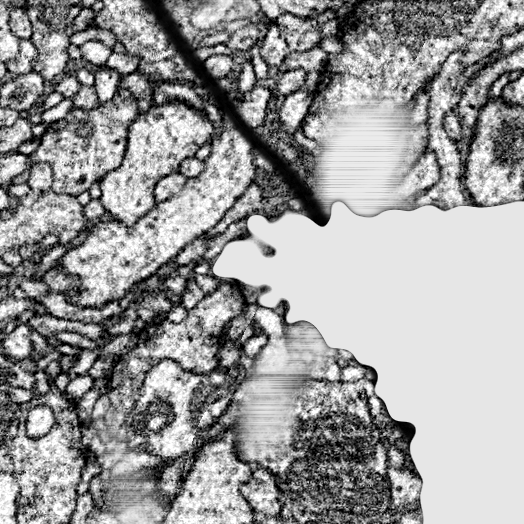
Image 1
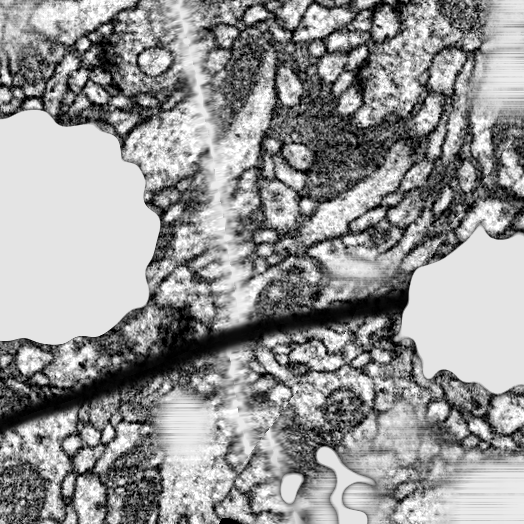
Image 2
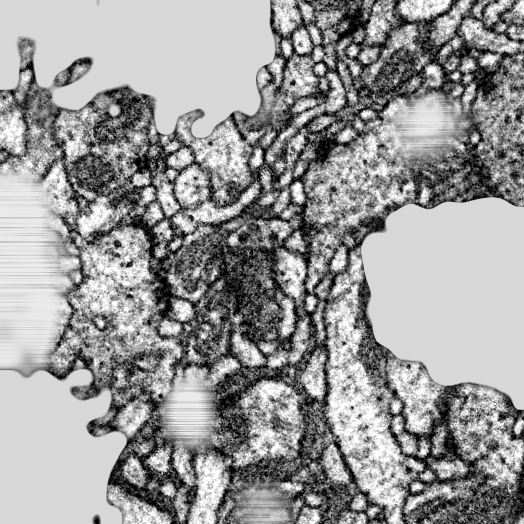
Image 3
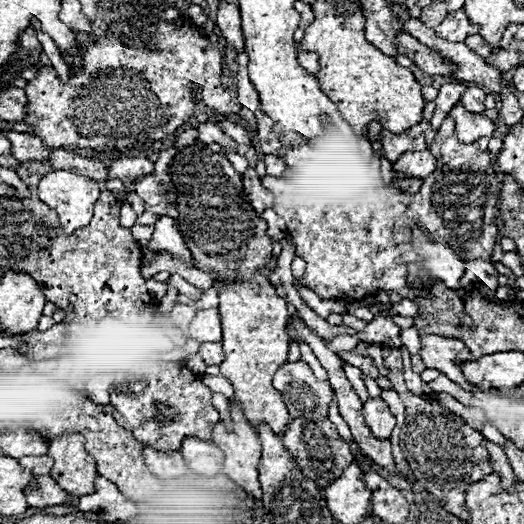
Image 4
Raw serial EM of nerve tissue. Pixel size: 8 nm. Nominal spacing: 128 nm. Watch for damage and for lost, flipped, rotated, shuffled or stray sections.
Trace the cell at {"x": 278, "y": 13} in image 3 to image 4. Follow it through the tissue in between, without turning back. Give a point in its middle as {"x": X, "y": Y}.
{"x": 377, "y": 418}

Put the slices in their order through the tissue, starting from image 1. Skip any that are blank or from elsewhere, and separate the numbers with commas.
1, 2, 3, 4

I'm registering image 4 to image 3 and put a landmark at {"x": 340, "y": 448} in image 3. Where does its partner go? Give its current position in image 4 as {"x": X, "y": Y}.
{"x": 246, "y": 45}

